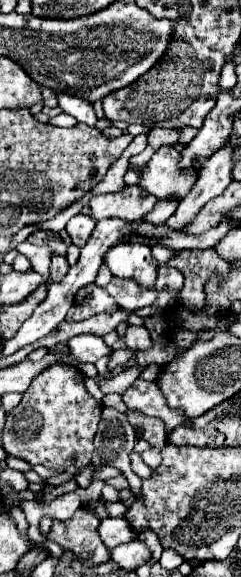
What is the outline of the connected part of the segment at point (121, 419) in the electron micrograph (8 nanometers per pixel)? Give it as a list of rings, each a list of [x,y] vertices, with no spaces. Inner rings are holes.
[[[104,407],[102,419],[94,437],[94,455],[92,455],[92,465],[112,465],[124,473],[128,479],[134,497],[140,497],[140,485],[142,479],[138,479],[132,469],[130,469],[130,451],[136,445],[136,433],[126,421],[126,415],[116,411],[114,407]]]

